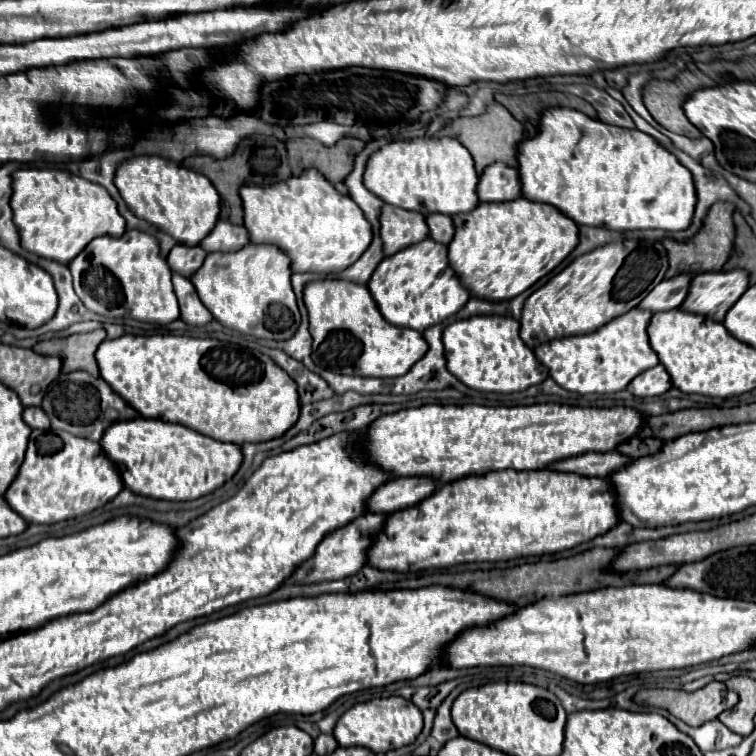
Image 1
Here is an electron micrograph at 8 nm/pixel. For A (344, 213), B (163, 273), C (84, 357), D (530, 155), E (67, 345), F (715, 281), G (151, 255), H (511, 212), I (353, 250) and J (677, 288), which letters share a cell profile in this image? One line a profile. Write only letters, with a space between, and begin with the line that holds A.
A I
B G
C E
D
F
H
J

